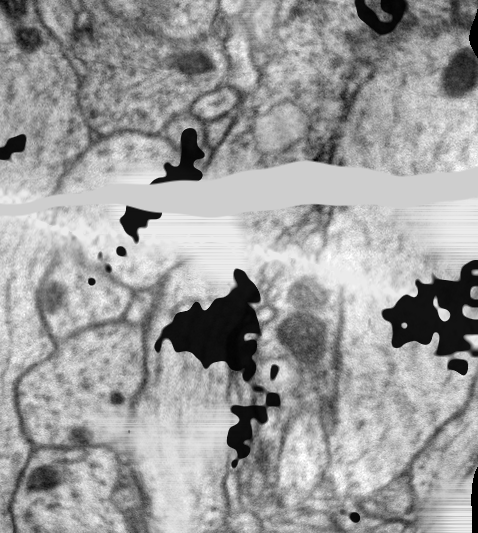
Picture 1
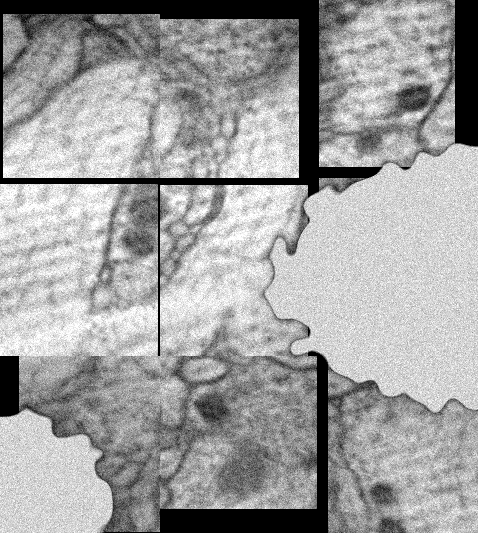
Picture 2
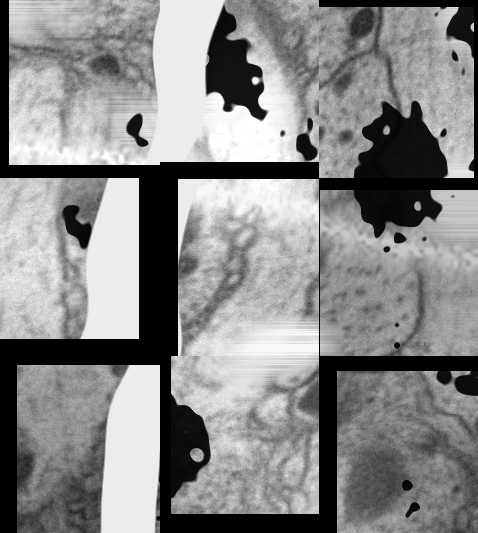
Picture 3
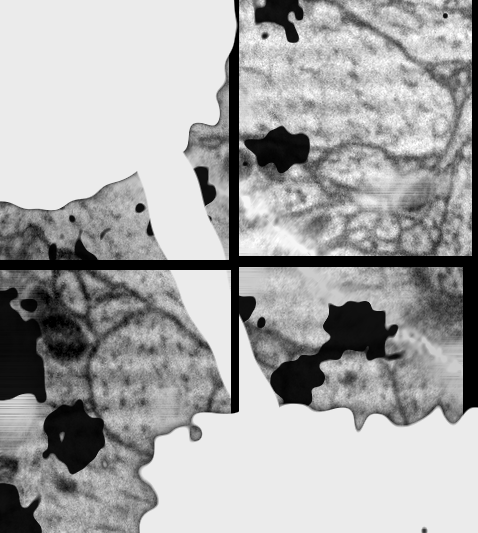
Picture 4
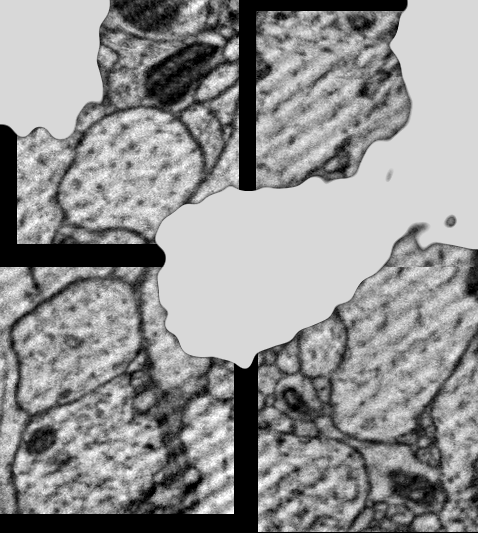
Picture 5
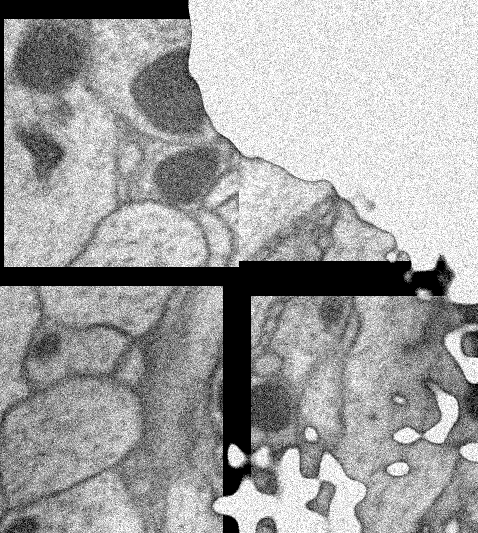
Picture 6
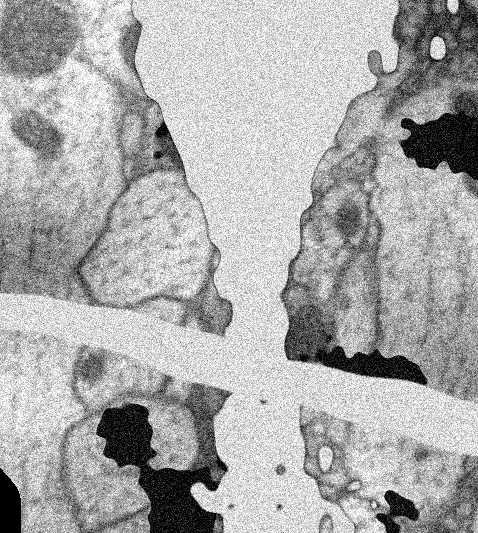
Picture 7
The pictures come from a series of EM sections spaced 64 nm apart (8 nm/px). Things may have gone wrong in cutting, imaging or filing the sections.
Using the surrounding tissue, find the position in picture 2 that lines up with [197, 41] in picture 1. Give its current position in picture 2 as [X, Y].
[207, 434]

